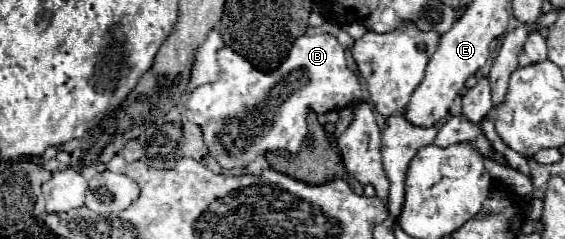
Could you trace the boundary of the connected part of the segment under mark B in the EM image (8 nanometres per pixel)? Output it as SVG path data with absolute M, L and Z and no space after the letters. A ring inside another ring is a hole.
M328 33L298 37L288 59L272 73L258 71L228 47L218 51L218 61L222 69L220 81L196 87L190 93L186 117L202 127L210 155L228 171L246 169L250 161L266 151L286 149L298 153L308 135L308 107L322 115L348 107L360 101L362 95L362 85L356 73L348 69L344 49Z

